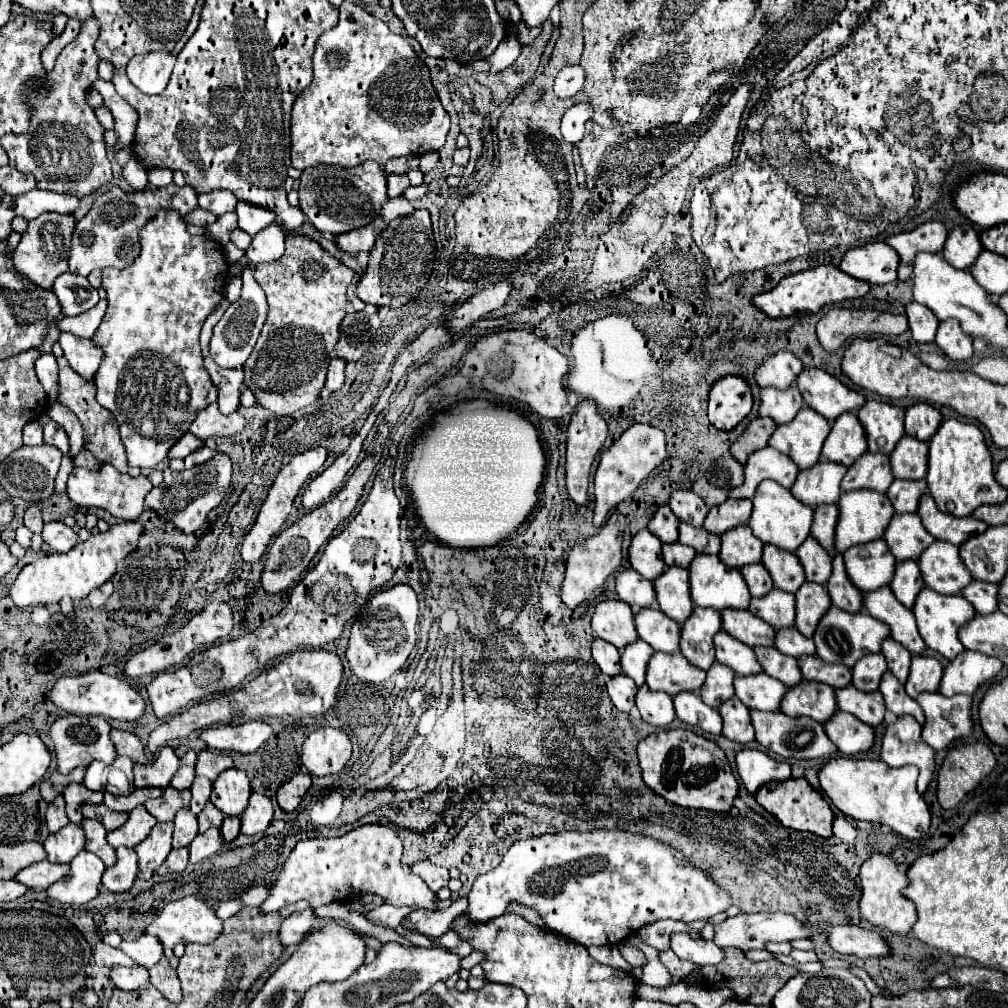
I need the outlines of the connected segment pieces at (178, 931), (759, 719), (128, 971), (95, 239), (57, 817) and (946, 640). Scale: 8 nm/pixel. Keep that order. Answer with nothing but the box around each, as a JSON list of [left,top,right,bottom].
[[146,897,222,949],[750,711,838,759],[110,965,150,991],[68,183,198,277],[46,795,68,833],[912,587,976,661]]

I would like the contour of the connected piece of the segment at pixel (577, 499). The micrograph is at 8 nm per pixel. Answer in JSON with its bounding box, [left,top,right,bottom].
[566,399,608,505]

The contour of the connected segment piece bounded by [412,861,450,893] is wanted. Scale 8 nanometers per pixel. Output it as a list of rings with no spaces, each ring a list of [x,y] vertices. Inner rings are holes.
[[[418,861],[412,865],[412,873],[420,875],[424,879],[424,883],[430,887],[430,891],[438,891],[442,887],[448,885],[450,877],[448,877],[448,869],[446,867],[438,867],[430,861]]]

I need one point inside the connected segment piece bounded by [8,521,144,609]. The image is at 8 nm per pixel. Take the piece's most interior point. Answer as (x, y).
(86, 566)

